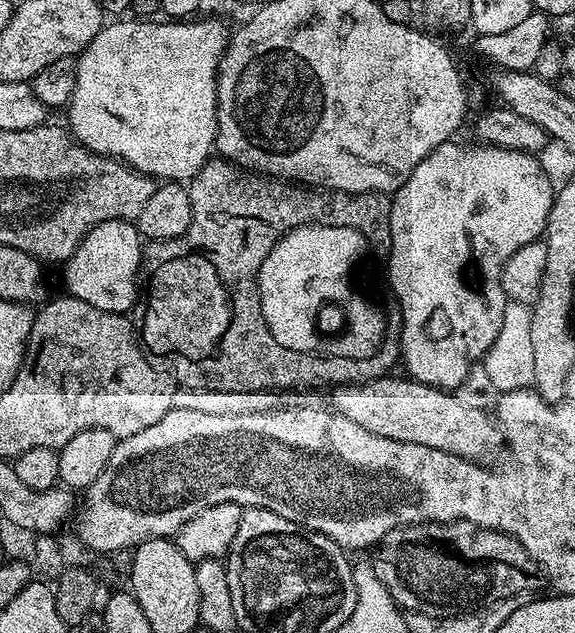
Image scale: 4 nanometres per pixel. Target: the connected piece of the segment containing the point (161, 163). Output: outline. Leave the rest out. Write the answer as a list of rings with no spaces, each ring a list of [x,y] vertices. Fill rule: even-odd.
[[[215,17],[200,19],[115,19],[104,24],[103,30],[85,47],[85,51],[77,58],[75,70],[77,79],[73,87],[73,95],[69,112],[71,112],[70,132],[76,141],[86,145],[94,153],[104,153],[106,157],[117,157],[126,165],[132,165],[138,173],[145,173],[152,179],[190,179],[196,177],[205,162],[212,160],[215,149],[217,127],[217,75],[219,74],[219,58],[227,49],[229,28],[223,21]]]

